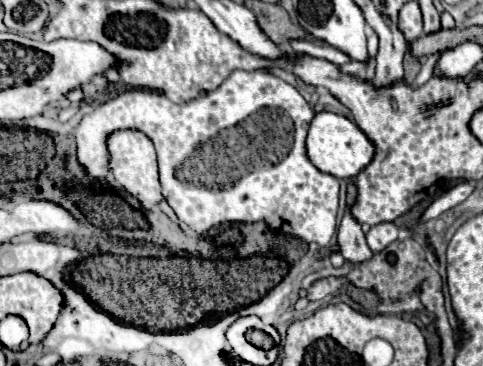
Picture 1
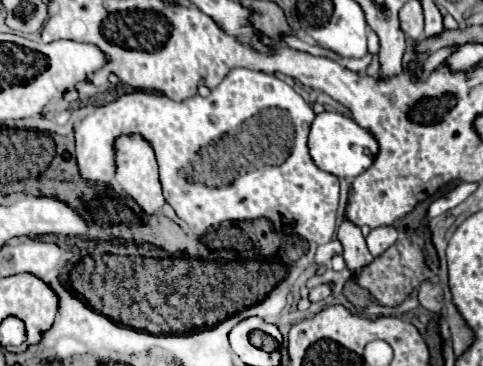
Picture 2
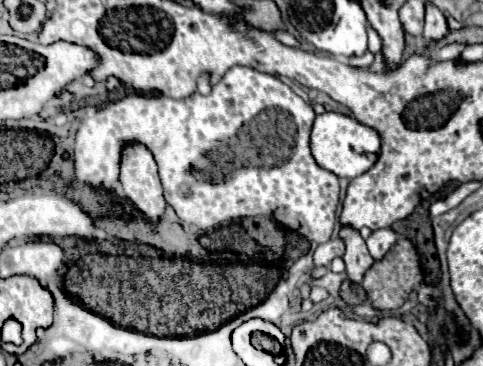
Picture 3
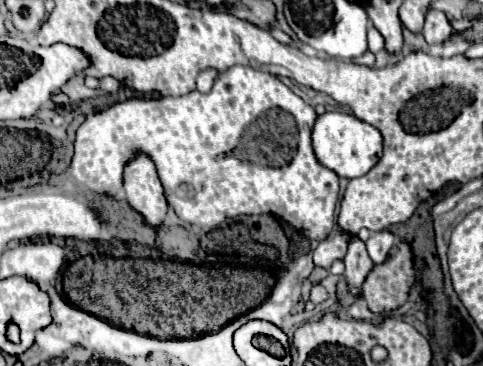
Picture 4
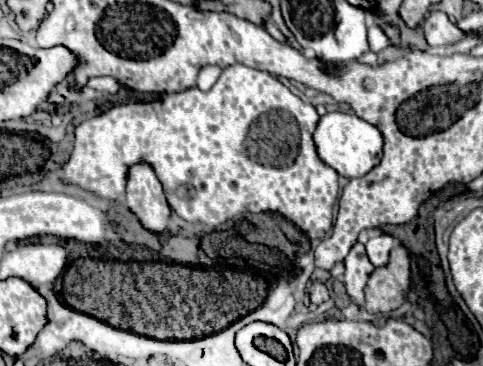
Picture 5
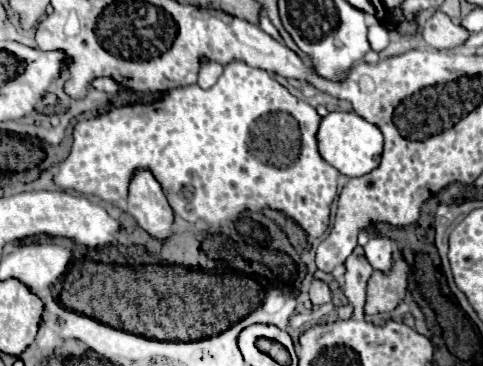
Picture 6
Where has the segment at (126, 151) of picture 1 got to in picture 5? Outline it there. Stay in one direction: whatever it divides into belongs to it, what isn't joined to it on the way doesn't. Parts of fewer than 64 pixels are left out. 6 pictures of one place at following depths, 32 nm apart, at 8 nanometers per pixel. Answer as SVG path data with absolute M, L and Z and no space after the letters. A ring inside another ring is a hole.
M138 162L128 168L126 176L126 204L138 216L144 228L164 234L168 228L170 206L148 162Z

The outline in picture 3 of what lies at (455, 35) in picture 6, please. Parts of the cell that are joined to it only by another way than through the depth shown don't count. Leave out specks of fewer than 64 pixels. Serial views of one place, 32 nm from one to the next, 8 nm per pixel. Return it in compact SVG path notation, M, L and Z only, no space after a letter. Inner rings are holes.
M426 4L426 24L424 24L424 38L426 42L436 42L440 40L440 36L448 34L448 26L446 26L446 18L444 14L432 4Z

